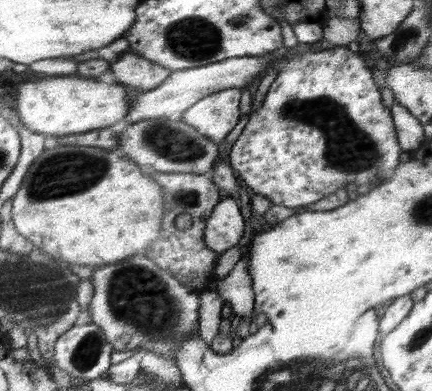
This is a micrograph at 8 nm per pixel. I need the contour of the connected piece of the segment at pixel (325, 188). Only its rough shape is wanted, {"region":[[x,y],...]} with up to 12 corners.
{"region":[[355,47],[279,70],[231,146],[239,181],[297,208],[398,168]]}

